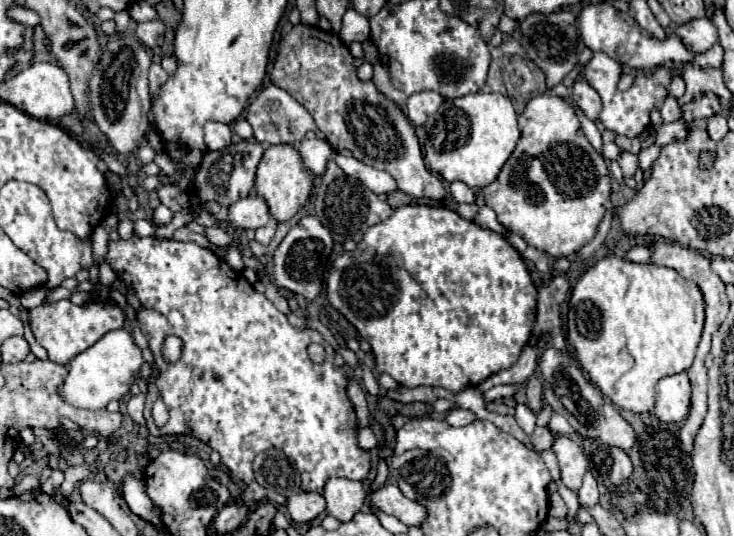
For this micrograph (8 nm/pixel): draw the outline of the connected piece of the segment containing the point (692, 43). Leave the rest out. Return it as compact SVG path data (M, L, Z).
M706 17L680 25L678 31L680 31L680 37L684 39L684 43L688 43L688 47L692 47L692 51L696 51L696 53L708 51L718 41L718 29Z

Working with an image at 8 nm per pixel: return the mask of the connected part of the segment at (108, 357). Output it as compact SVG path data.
M126 329L108 331L102 339L98 339L92 347L76 355L68 367L68 377L60 387L60 395L84 409L100 409L106 407L112 399L122 399L130 393L132 381L140 381L140 367L144 365L142 349L136 345L134 335Z

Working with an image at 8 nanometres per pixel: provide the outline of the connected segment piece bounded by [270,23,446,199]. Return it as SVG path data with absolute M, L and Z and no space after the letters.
M298 23L280 41L278 57L274 61L270 81L276 87L290 93L298 103L302 103L306 107L306 111L314 117L316 127L326 135L326 141L330 143L330 147L334 151L348 149L356 159L364 161L366 165L370 165L374 169L388 171L396 179L398 189L412 195L412 197L444 199L444 195L446 195L444 185L438 177L434 177L426 169L426 165L422 161L420 143L418 143L418 137L414 133L414 125L404 115L402 107L396 105L392 99L388 99L384 93L380 93L372 81L360 81L356 71L358 69L354 65L354 57L352 57L350 49L342 43L342 39L336 33L322 31L320 27L314 27L314 25Z

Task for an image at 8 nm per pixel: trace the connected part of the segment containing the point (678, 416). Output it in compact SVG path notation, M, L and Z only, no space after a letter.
M686 373L670 375L656 385L654 415L664 423L680 423L690 411L690 383Z

